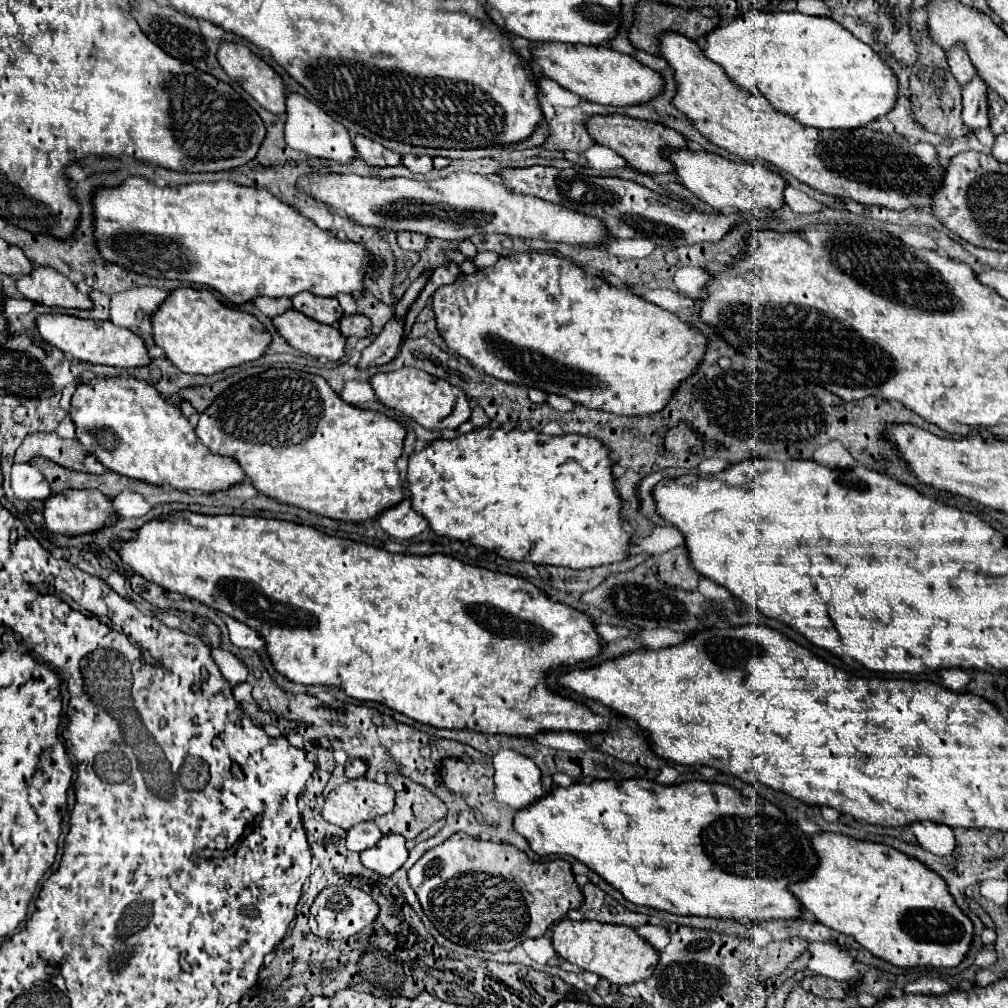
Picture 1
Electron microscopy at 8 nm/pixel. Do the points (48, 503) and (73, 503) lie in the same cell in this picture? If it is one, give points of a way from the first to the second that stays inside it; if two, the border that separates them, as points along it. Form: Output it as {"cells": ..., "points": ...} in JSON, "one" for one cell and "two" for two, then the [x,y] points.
{"cells":"one","points":[[60,509]]}

